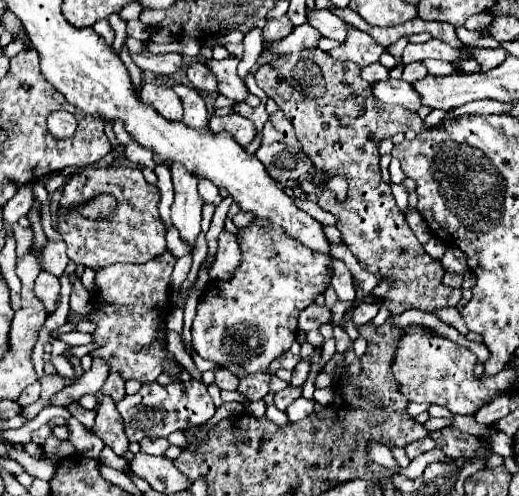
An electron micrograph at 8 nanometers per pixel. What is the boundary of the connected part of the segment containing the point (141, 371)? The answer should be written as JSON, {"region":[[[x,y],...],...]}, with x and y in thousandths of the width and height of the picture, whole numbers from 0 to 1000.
{"region":[[[318,506],[283,530],[225,530],[195,538],[195,546],[183,550],[183,583],[175,587],[183,611],[179,627],[168,635],[137,631],[129,639],[137,655],[148,655],[160,643],[187,655],[187,663],[175,671],[187,704],[179,704],[171,716],[179,724],[198,724],[210,752],[229,752],[241,768],[264,764],[272,772],[291,772],[318,748],[318,728],[341,732],[341,724],[322,708],[322,635],[329,627],[326,567],[337,526],[341,522],[329,514],[329,506]]]}

